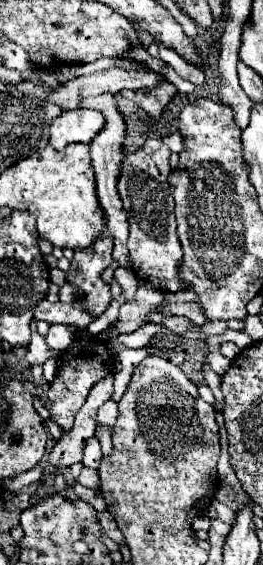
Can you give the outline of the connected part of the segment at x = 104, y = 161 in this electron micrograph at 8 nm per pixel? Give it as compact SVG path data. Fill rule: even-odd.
M97 96L97 98L89 98L89 100L83 100L81 108L93 108L93 110L99 110L103 116L105 116L105 126L103 130L93 138L93 142L89 144L91 146L91 162L93 162L93 170L95 170L95 180L97 180L97 198L99 198L99 204L105 212L105 224L107 224L107 230L111 232L113 240L115 240L115 248L113 248L113 260L123 266L123 268L129 268L131 260L129 260L129 252L127 252L127 238L129 238L129 226L127 226L127 214L123 210L123 204L121 204L121 198L117 194L117 178L119 178L119 164L123 160L123 154L121 154L121 146L123 146L123 136L125 136L125 122L123 122L123 116L117 112L117 106L115 106L115 98L113 96Z

